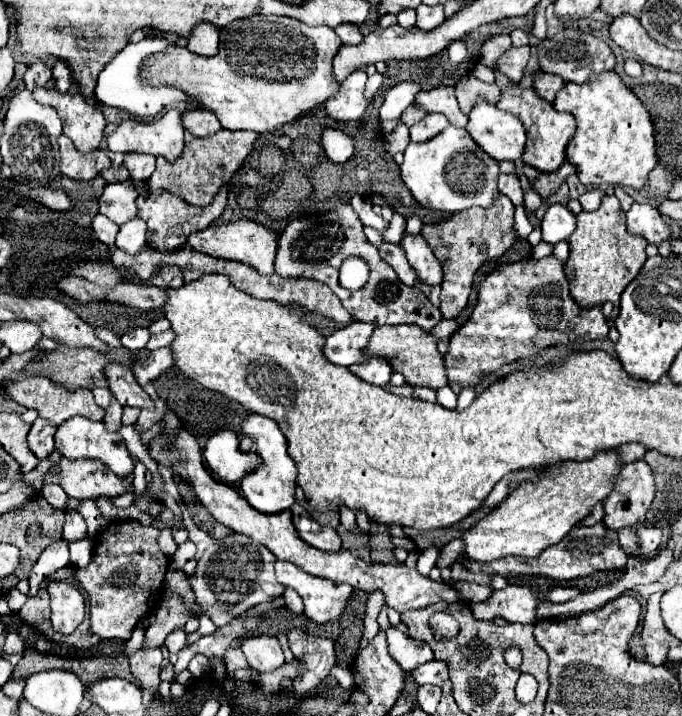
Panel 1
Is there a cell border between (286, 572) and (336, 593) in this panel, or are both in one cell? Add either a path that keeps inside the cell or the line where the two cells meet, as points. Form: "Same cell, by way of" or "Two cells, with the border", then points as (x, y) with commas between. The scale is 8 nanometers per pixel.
Same cell, by way of (309, 587)

